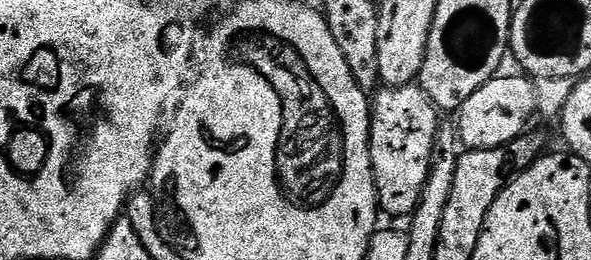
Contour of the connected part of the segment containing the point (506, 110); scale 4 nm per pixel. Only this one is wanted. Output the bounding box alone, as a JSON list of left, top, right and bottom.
[454,75,538,150]

